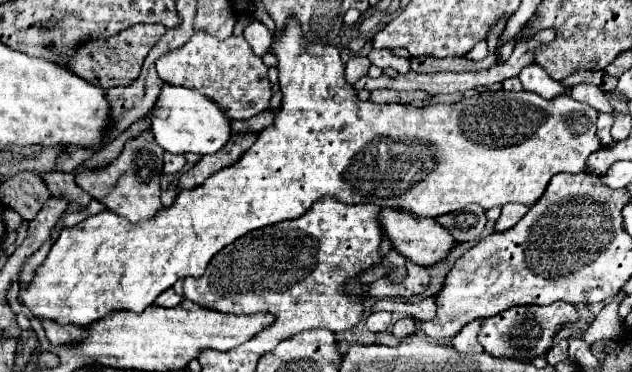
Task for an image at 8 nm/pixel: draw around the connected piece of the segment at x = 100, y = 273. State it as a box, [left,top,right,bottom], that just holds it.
[18,20,600,328]

